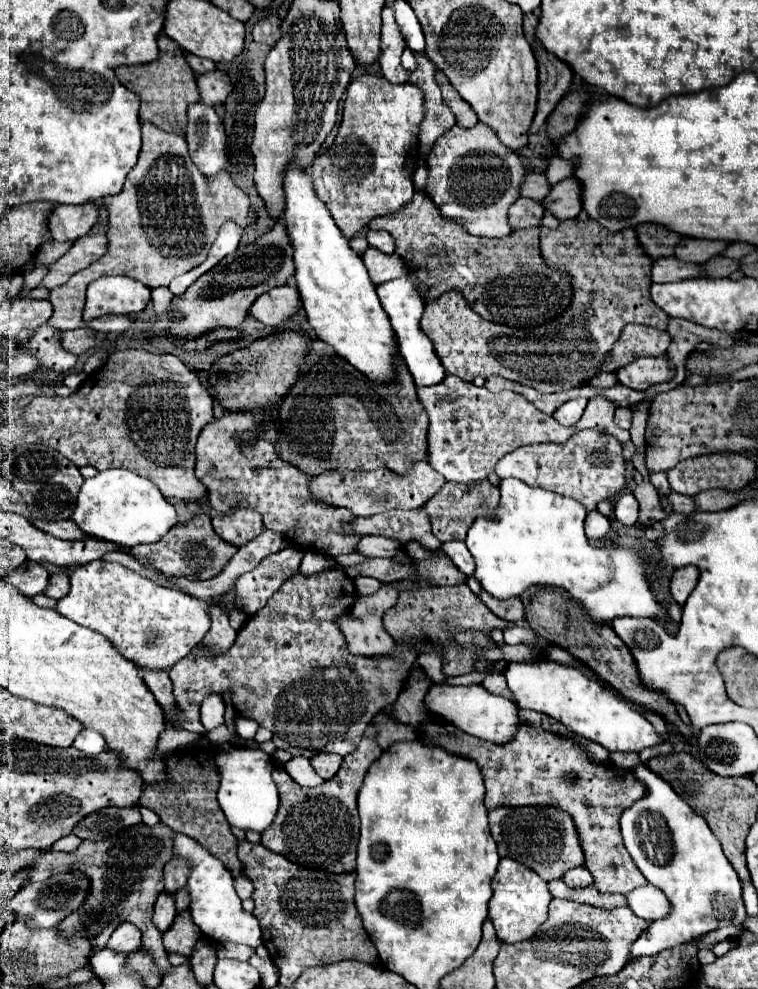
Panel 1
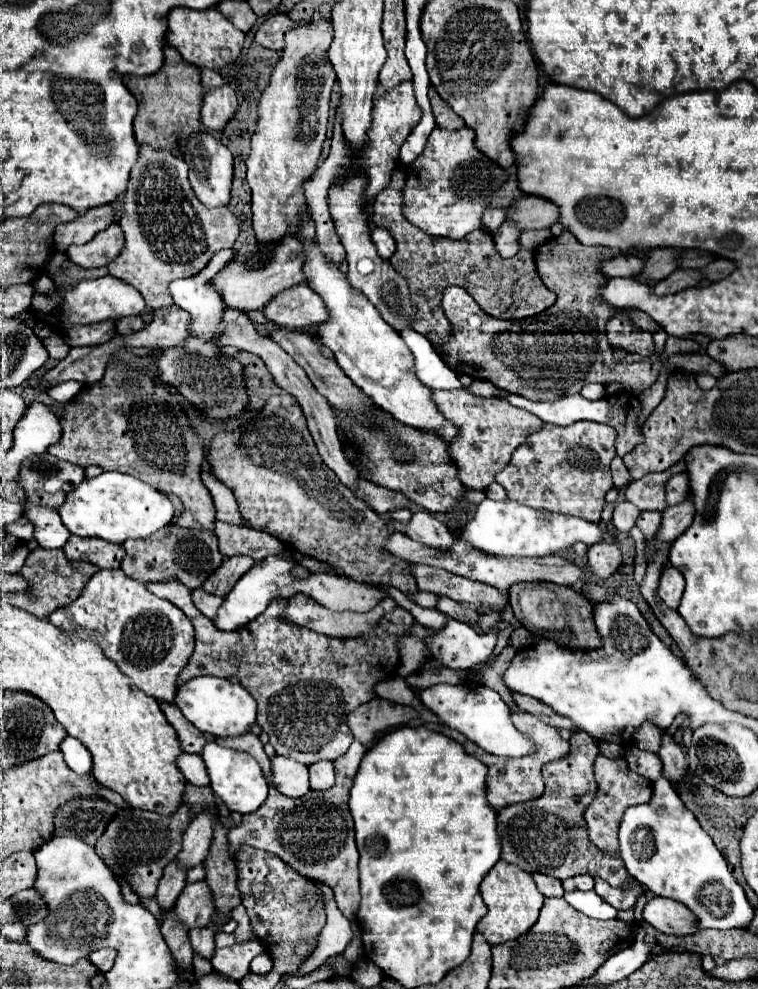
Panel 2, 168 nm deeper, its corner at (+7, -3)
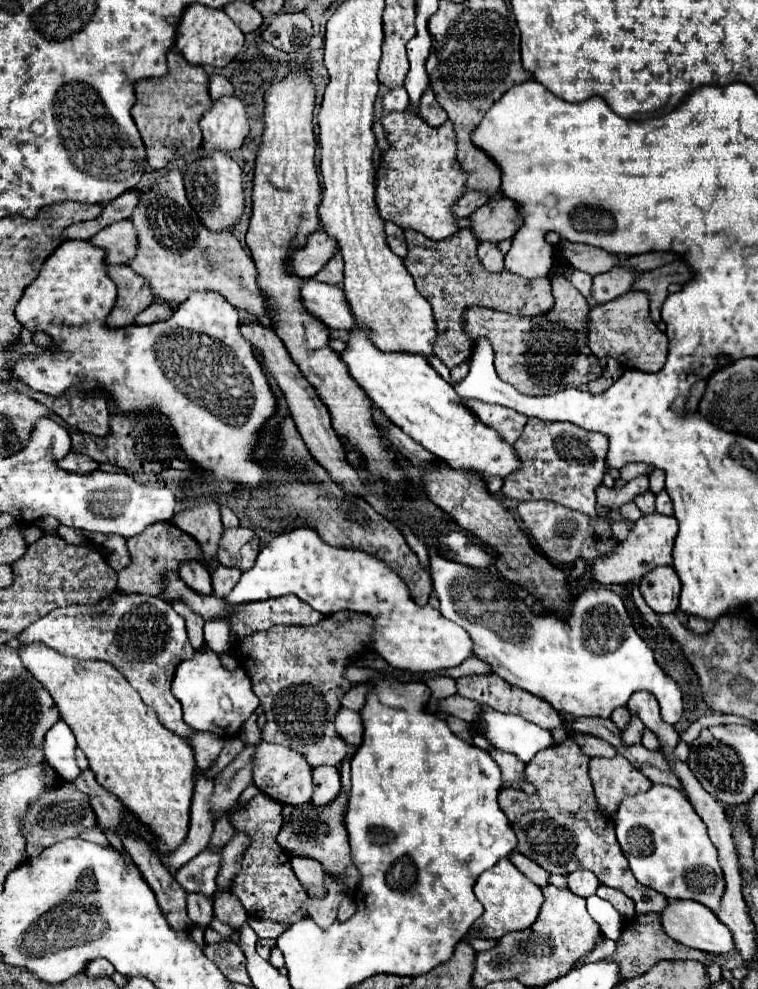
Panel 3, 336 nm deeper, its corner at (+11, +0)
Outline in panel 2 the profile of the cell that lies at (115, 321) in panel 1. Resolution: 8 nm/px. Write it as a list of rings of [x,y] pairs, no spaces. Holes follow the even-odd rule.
[[[127,316],[127,318],[121,318],[117,322],[117,332],[121,336],[127,336],[127,334],[135,334],[139,330],[145,328],[145,320],[141,316]]]

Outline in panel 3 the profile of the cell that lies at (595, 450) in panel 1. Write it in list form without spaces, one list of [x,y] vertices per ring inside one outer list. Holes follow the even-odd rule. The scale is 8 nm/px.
[[[529,419],[523,435],[515,441],[515,451],[517,457],[521,461],[521,469],[517,469],[515,473],[509,475],[509,479],[505,479],[503,483],[503,495],[515,501],[553,501],[553,503],[561,503],[569,509],[581,511],[587,517],[597,517],[597,499],[595,499],[595,491],[597,487],[603,483],[603,475],[607,471],[607,449],[609,449],[609,439],[603,433],[593,433],[593,431],[585,431],[573,423],[549,423],[549,421],[541,421],[541,419]]]

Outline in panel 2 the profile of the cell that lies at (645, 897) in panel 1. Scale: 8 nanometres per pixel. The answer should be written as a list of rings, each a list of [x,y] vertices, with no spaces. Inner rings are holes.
[[[653,896],[645,910],[643,918],[647,924],[651,924],[655,930],[671,934],[671,936],[685,936],[695,934],[699,930],[697,918],[693,912],[687,910],[685,904],[661,896]]]

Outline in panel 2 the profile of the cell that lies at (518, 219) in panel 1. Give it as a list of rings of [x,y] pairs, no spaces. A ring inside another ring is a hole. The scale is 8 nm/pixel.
[[[503,222],[497,232],[493,232],[493,242],[501,258],[513,258],[519,252],[519,230],[515,228],[513,222]]]

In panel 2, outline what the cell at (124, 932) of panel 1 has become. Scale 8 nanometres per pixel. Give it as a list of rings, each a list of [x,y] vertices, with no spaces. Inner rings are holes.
[[[101,948],[101,950],[95,950],[91,956],[89,956],[89,962],[95,964],[99,968],[99,972],[109,972],[113,968],[113,960],[115,960],[115,950],[113,948]]]

